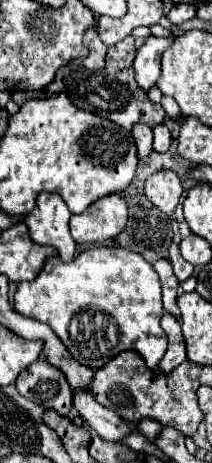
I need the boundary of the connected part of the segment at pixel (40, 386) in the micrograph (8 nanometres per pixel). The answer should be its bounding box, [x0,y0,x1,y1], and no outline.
[16,360,72,414]

